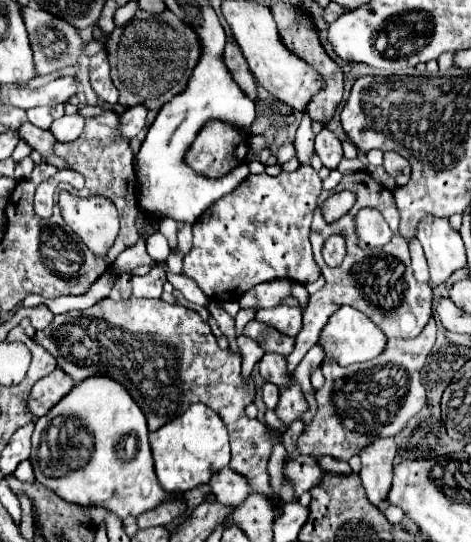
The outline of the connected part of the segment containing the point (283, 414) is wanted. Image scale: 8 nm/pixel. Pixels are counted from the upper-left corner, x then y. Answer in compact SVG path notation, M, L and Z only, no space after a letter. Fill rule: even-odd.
M291 379L289 385L279 387L279 405L275 409L277 417L289 427L295 419L301 419L303 411L307 409L307 403L303 399L303 391L299 389L299 385L295 385L295 381Z

